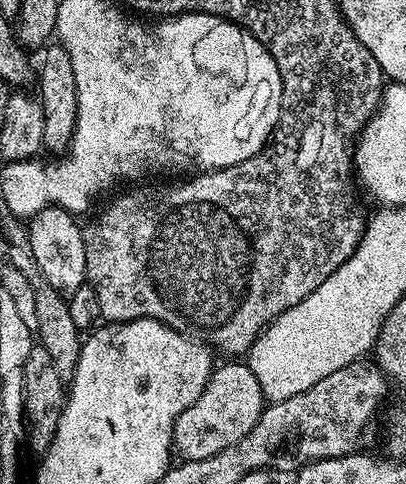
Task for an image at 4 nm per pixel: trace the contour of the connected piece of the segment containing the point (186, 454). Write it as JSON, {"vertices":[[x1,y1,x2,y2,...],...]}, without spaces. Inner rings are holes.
{"vertices":[[247,363,241,365,223,365,214,370,205,387,192,405,181,413,175,424,175,440,173,449,176,454,180,453,183,461,196,461,197,459,209,459,225,447,233,447,261,419,265,408,265,398,261,384,257,381]]}

